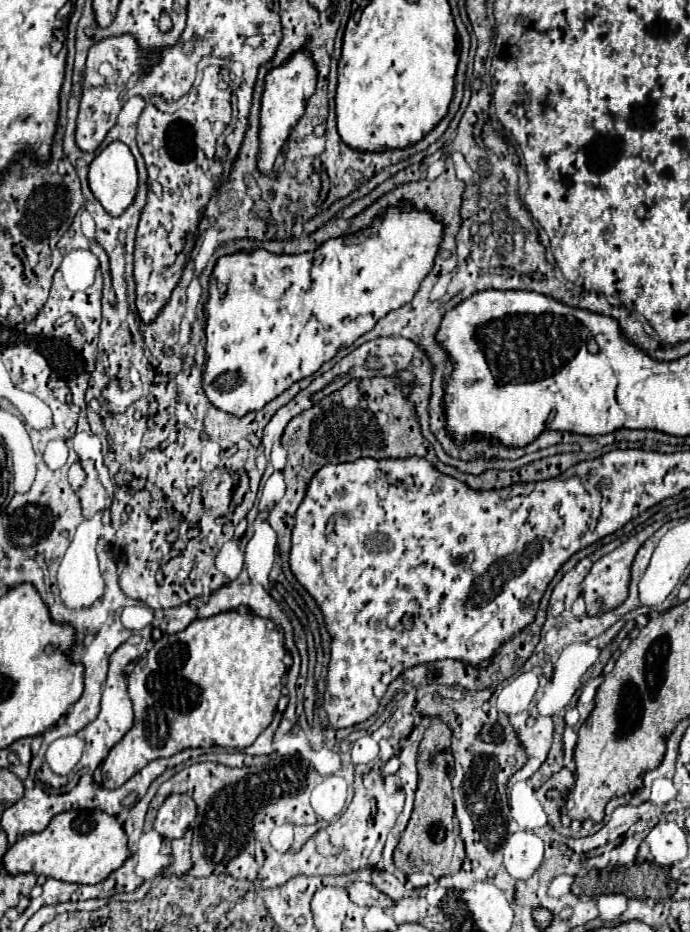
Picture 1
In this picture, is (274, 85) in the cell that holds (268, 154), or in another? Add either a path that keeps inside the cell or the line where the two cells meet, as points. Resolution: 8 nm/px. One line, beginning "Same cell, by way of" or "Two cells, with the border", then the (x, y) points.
Same cell, by way of (269, 137)

